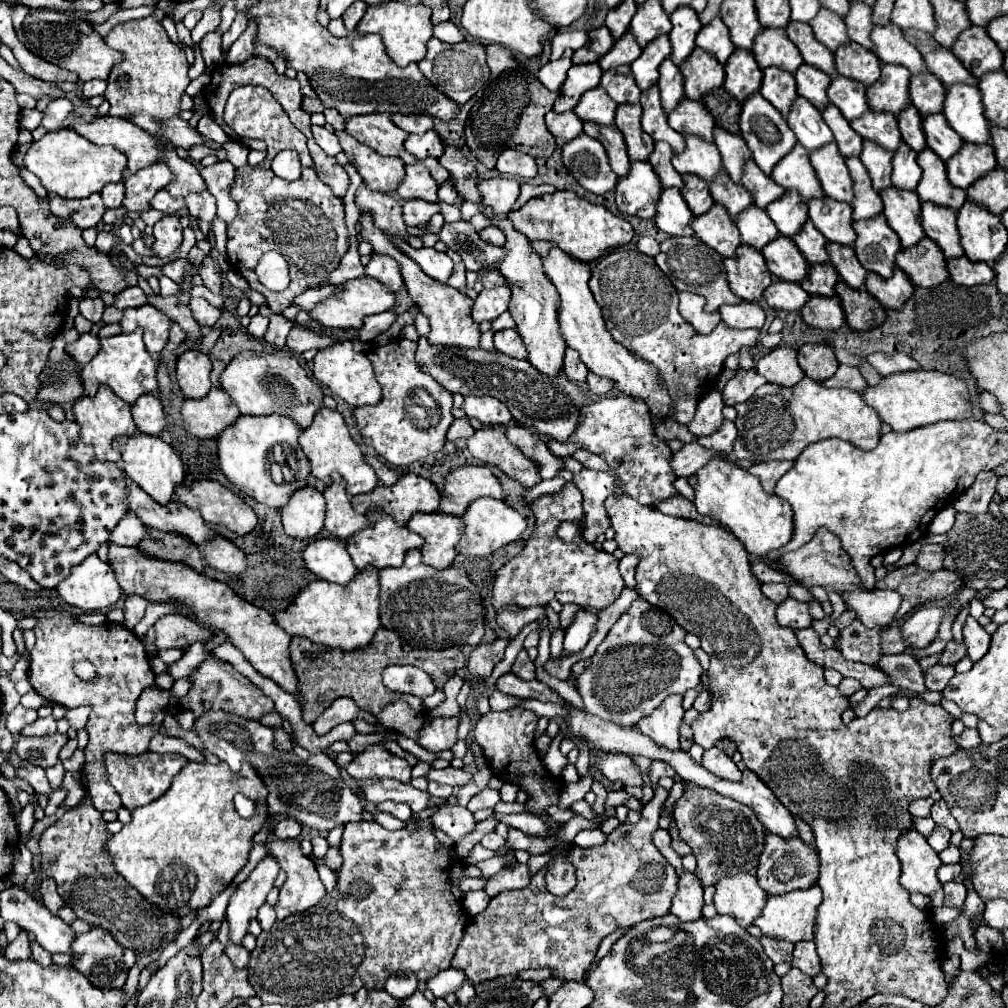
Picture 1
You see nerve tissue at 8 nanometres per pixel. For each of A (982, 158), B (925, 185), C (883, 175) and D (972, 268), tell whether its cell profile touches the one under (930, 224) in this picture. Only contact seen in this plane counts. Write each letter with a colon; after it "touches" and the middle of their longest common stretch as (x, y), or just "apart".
A: apart
B: touches (939, 205)
C: apart
D: touches (954, 257)

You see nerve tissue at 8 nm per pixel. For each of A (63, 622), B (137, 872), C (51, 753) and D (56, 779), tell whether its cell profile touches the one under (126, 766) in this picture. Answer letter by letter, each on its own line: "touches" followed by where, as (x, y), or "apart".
A: touches (107, 771)
B: touches (164, 792)
C: apart
D: apart

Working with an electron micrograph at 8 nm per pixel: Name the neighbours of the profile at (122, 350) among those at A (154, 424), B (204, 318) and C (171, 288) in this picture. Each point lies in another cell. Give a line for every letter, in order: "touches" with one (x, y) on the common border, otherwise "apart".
A: touches (143, 395)
B: apart
C: apart

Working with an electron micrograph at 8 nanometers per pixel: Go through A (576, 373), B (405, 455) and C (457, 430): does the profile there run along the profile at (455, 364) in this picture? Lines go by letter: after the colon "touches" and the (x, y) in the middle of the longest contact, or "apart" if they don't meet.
A: touches (569, 379)
B: touches (428, 372)
C: apart

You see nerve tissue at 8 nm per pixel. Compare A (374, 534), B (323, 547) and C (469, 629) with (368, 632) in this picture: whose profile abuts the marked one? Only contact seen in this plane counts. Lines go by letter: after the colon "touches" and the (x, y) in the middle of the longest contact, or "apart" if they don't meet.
A: touches (370, 565)
B: touches (337, 583)
C: touches (378, 599)

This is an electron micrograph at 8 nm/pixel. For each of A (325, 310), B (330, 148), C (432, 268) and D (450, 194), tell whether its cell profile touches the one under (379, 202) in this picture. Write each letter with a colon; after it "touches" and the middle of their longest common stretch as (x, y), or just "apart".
A: apart
B: apart
C: touches (398, 236)
D: apart

